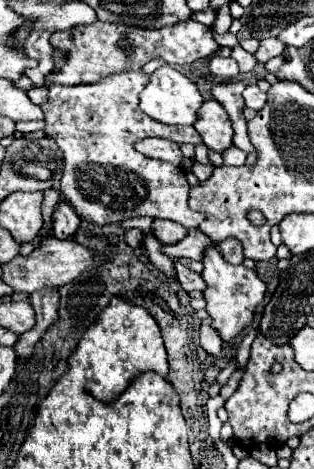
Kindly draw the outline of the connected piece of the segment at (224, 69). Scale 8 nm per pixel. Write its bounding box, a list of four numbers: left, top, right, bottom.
[210,56,238,80]

